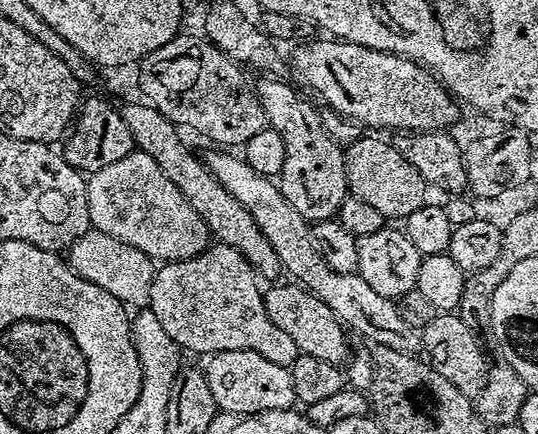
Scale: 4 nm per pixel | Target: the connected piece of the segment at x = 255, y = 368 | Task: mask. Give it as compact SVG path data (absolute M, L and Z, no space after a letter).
M228 350L213 354L204 365L212 399L224 413L259 413L273 409L288 409L295 404L292 375L289 368L276 366L264 355L250 350Z

